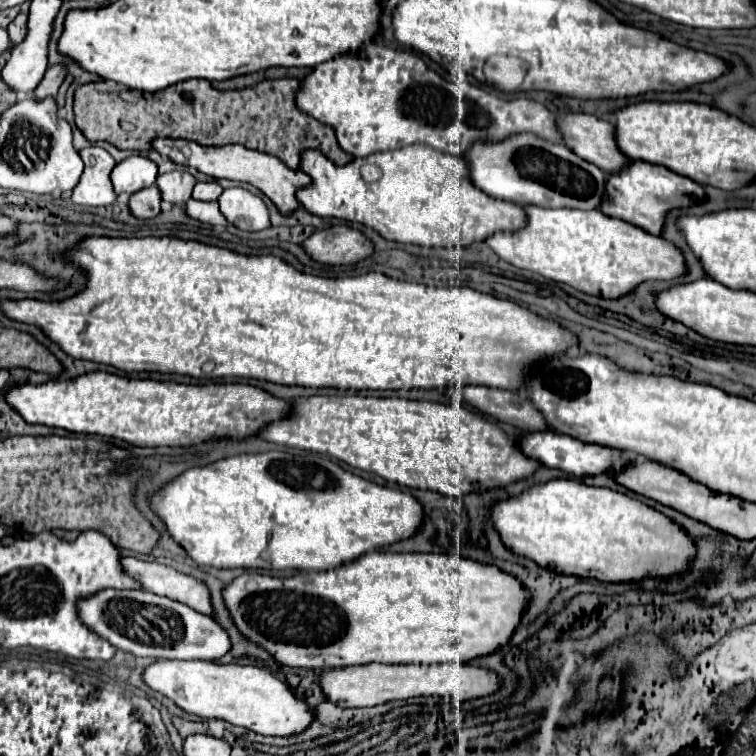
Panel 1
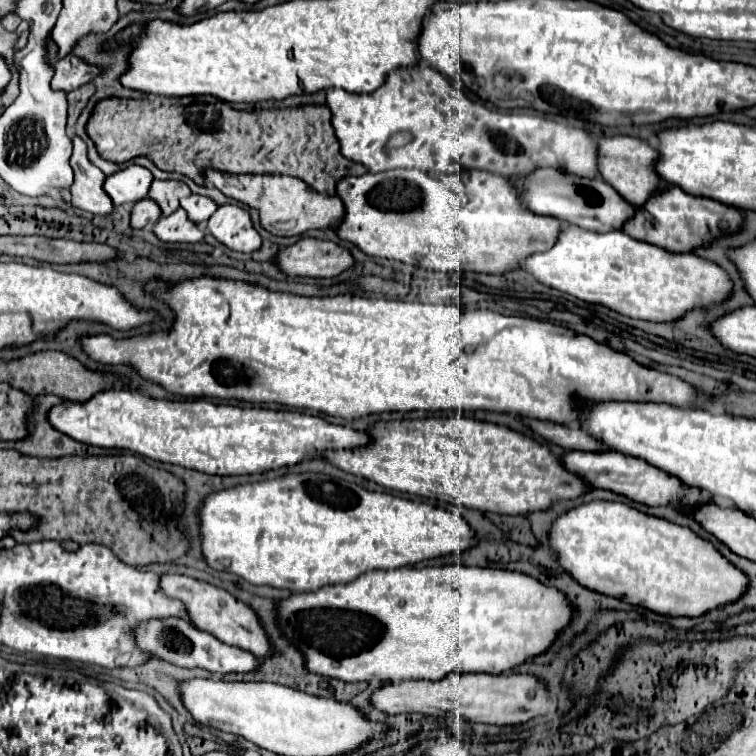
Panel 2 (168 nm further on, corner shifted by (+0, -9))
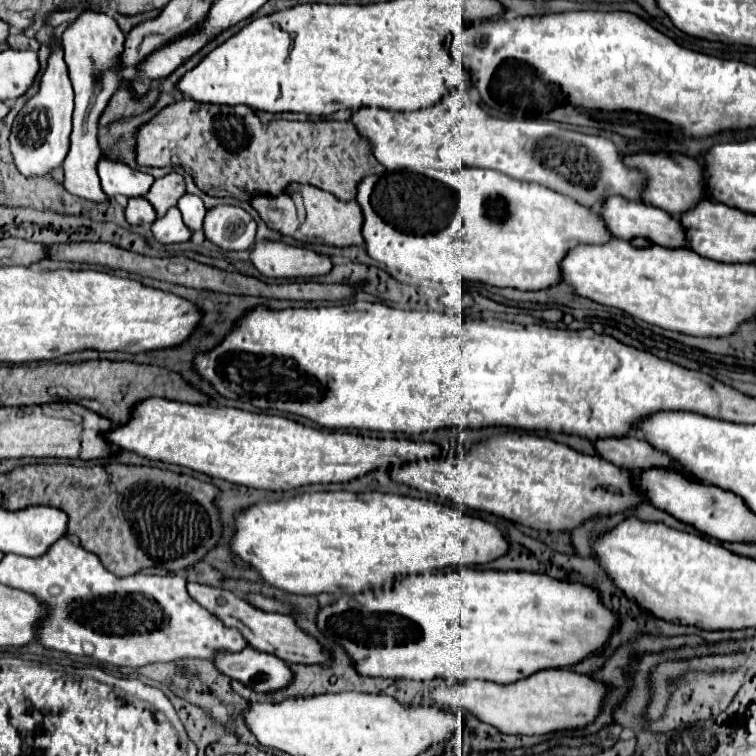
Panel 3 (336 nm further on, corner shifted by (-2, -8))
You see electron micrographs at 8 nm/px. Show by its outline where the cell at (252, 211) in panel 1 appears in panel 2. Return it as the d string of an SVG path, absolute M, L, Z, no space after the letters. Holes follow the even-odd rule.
M222 204L208 220L208 230L232 250L254 252L262 246L262 238L256 232L246 208L234 204Z

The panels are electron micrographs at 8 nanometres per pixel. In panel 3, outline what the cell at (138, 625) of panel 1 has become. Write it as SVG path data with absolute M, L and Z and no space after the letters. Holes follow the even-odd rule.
M246 647L240 653L218 653L214 665L228 675L230 679L238 679L246 687L258 693L276 693L286 689L294 673L286 661L276 655L262 653L254 647Z

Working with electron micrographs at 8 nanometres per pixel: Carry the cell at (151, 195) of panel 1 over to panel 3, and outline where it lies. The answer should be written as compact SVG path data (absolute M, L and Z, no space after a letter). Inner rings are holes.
M144 197L128 199L128 207L126 207L126 221L128 221L130 225L152 223L154 219L156 219L154 207L152 207Z

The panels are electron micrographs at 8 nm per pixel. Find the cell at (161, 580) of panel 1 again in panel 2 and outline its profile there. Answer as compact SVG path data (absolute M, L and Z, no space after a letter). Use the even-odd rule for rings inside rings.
M164 574L164 576L160 576L160 590L162 590L162 594L166 594L170 598L182 600L184 606L186 606L190 622L196 628L210 632L212 636L216 636L224 644L248 650L258 658L264 658L264 656L268 656L272 652L272 648L268 644L268 638L266 638L254 610L250 606L238 602L226 590L216 588L216 586L212 586L208 582L200 582L200 580L194 580L194 578L188 578L188 576L180 576L180 574Z

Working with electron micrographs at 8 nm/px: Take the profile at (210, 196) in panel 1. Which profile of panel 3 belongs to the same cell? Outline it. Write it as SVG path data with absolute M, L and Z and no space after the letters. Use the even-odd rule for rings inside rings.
M182 195L180 201L178 201L178 209L182 211L182 219L184 219L184 225L190 229L190 231L198 231L202 227L202 221L204 221L204 215L206 215L206 207L202 203L202 199L198 195Z

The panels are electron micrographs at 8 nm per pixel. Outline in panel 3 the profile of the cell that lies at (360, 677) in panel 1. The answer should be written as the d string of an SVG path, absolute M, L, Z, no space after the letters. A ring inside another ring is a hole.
M570 669L538 671L522 681L500 685L492 681L466 681L462 685L438 687L428 693L434 705L448 711L470 711L480 721L494 725L508 735L546 735L590 725L604 705L608 685Z

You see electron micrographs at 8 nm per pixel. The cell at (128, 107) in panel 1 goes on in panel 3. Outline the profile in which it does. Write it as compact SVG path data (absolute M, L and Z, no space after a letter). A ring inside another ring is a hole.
M182 99L162 109L150 123L138 131L136 161L144 167L182 167L194 179L194 183L212 197L234 197L238 201L250 201L256 195L278 197L290 183L314 185L330 191L342 201L356 199L356 183L368 175L384 173L370 149L370 143L356 131L350 121L270 121L262 125L252 109L246 105L204 105L194 99Z

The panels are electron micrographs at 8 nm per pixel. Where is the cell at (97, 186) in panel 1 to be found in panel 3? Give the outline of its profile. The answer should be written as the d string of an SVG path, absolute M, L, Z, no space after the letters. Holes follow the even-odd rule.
M86 9L68 27L68 31L62 37L62 43L64 43L64 61L68 65L68 77L74 89L74 115L72 115L74 129L70 135L70 151L62 165L64 187L82 199L96 203L106 201L106 195L100 187L96 173L96 163L102 153L98 145L98 121L124 79L122 77L124 65L120 63L120 55L124 53L124 33L116 25L116 21L106 13Z

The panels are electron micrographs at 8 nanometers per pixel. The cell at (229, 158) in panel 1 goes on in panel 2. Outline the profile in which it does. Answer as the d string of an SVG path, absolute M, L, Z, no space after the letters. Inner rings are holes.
M204 170L204 182L214 184L224 196L246 202L260 212L262 228L276 236L300 236L314 228L334 228L344 216L338 196L320 194L306 182L284 174L226 174L218 170Z

